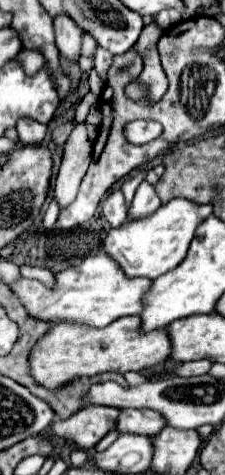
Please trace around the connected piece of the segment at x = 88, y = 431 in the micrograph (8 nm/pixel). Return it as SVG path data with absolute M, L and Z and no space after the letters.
M86 406L68 420L58 420L48 428L48 436L72 438L76 446L92 450L110 430L114 430L120 410L106 406Z

